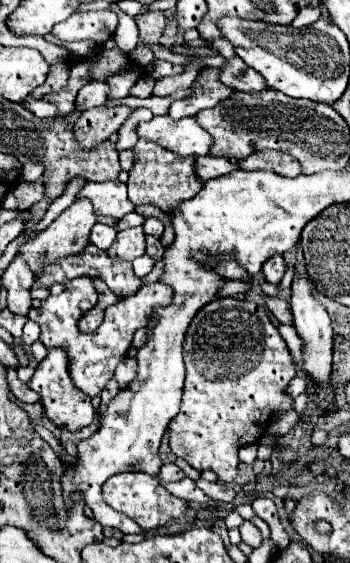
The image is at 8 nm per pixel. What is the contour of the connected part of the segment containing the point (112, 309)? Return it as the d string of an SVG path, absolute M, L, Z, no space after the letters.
M76 277L64 285L64 291L60 295L50 295L48 299L42 301L42 305L38 309L30 309L28 317L42 327L40 341L46 347L52 347L52 333L54 333L56 345L64 347L70 357L70 377L72 377L74 385L78 389L82 389L86 395L94 397L94 395L102 393L106 383L112 379L116 365L128 355L134 333L140 327L148 327L154 309L168 307L168 303L172 303L172 295L174 295L172 287L168 287L162 281L144 285L144 287L140 287L140 291L136 295L118 299L118 303L110 305L104 313L102 325L94 333L86 335L86 333L78 331L78 319L98 303L98 293L92 287L90 277Z

